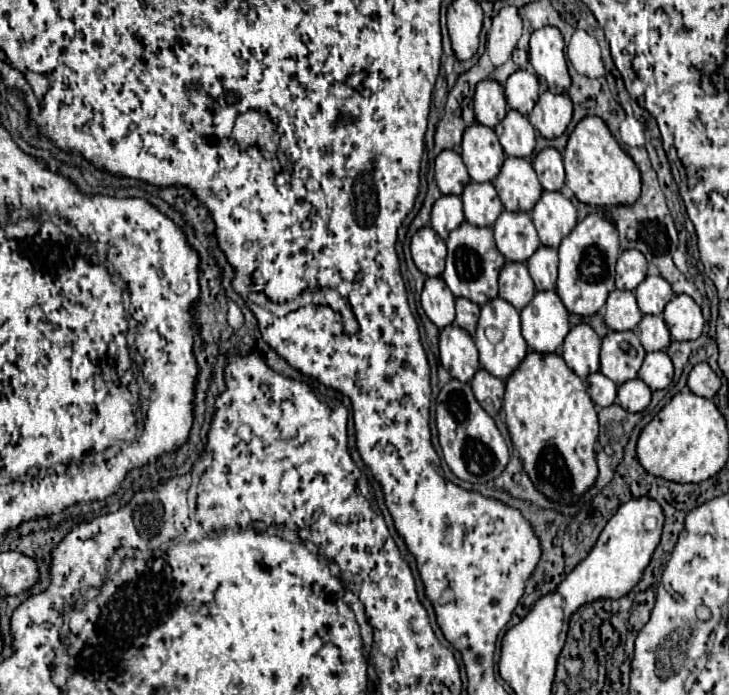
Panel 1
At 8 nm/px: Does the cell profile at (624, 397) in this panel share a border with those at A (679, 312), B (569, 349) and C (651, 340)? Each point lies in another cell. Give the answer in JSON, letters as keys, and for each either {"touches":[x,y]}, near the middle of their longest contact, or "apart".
{"A":"apart","B":"apart","C":"apart"}

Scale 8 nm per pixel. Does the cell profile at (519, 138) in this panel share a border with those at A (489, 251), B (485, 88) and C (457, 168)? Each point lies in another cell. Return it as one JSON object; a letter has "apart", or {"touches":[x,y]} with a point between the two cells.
{"A":"apart","B":{"touches":[501,119]},"C":"apart"}

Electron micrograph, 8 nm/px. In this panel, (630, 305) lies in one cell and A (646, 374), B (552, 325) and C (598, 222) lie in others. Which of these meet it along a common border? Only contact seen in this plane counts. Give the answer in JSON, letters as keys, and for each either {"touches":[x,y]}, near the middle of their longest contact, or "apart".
{"A":"apart","B":"apart","C":{"touches":[606,299]}}

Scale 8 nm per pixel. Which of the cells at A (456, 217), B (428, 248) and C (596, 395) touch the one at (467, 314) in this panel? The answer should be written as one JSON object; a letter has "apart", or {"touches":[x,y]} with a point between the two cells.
{"A":"apart","B":"apart","C":"apart"}

